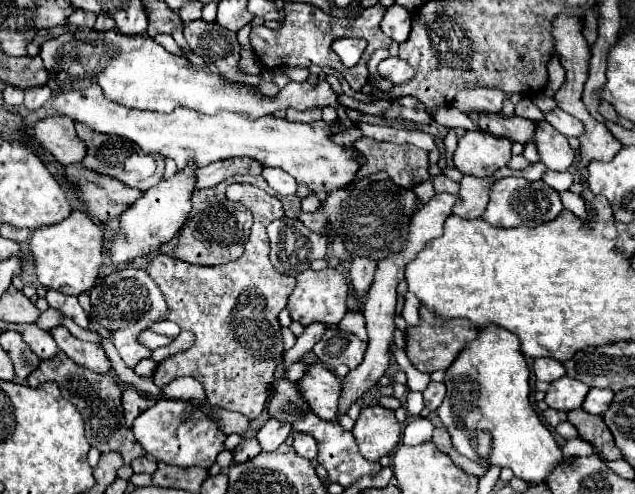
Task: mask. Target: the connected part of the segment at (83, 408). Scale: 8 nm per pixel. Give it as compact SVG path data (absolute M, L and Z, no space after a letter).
M58 350L52 360L40 360L40 366L26 380L28 380L28 386L40 386L46 382L56 382L60 386L62 396L70 400L82 414L84 426L86 426L86 440L90 442L90 446L98 448L100 452L120 452L126 464L130 464L134 458L146 456L144 448L136 444L136 440L132 438L132 430L120 424L124 418L122 404L120 404L122 388L118 386L112 374L100 376L88 368L78 366L62 350Z

